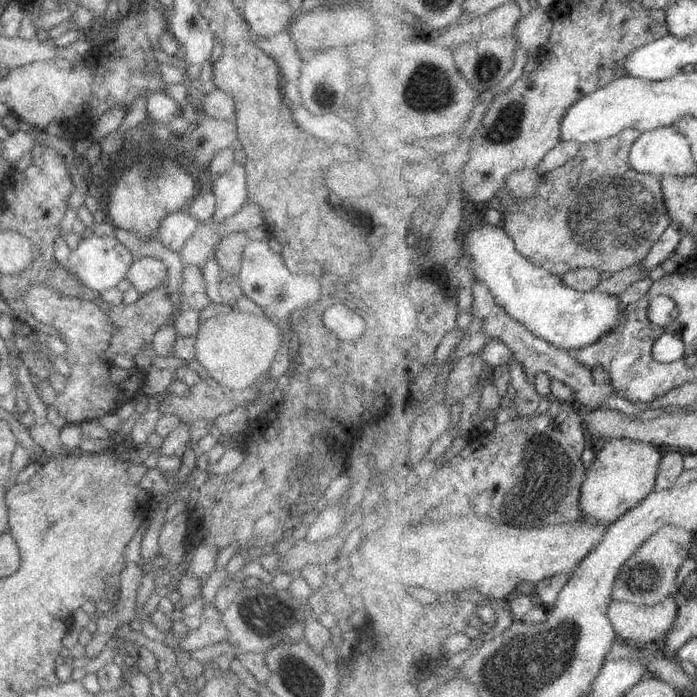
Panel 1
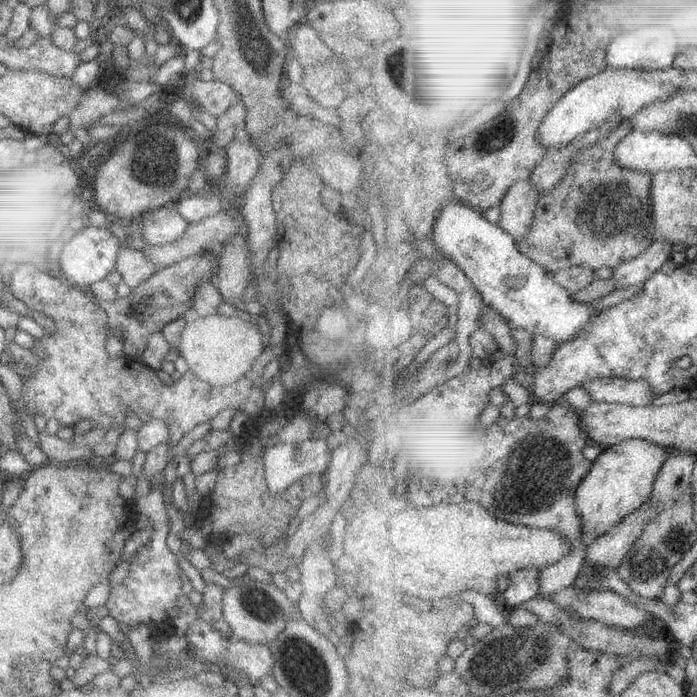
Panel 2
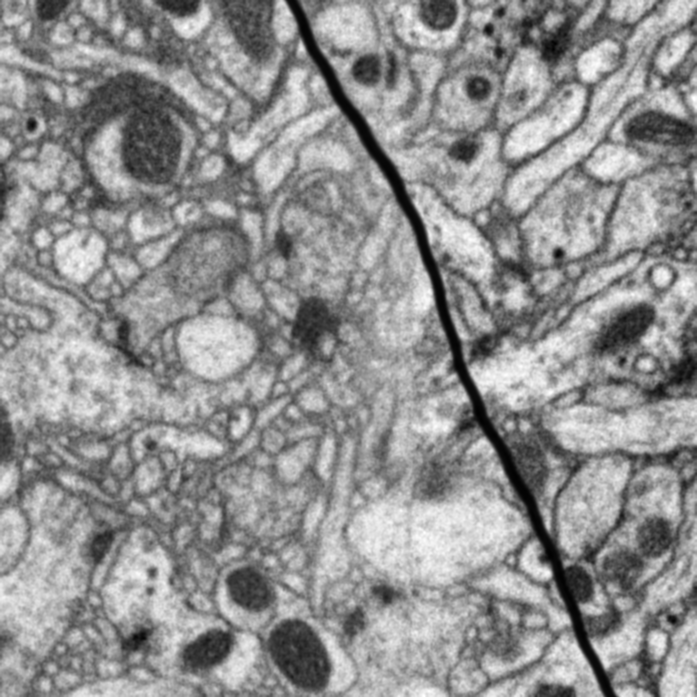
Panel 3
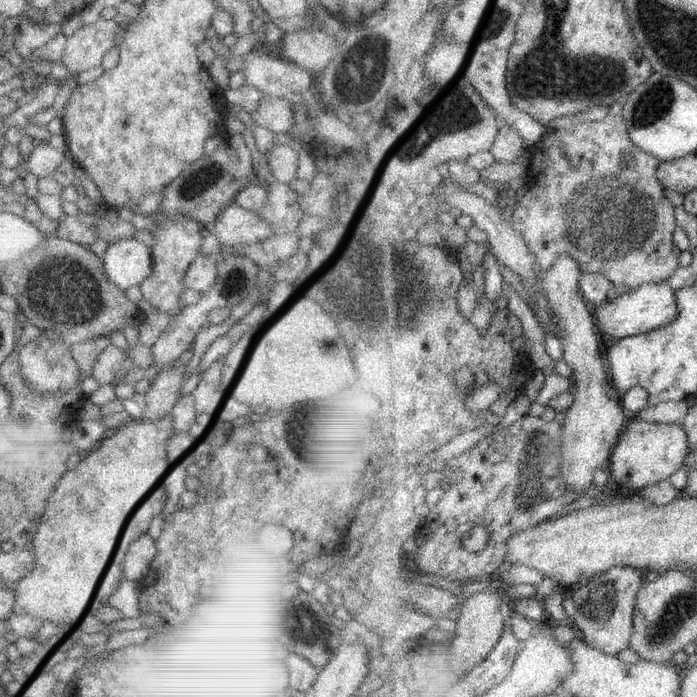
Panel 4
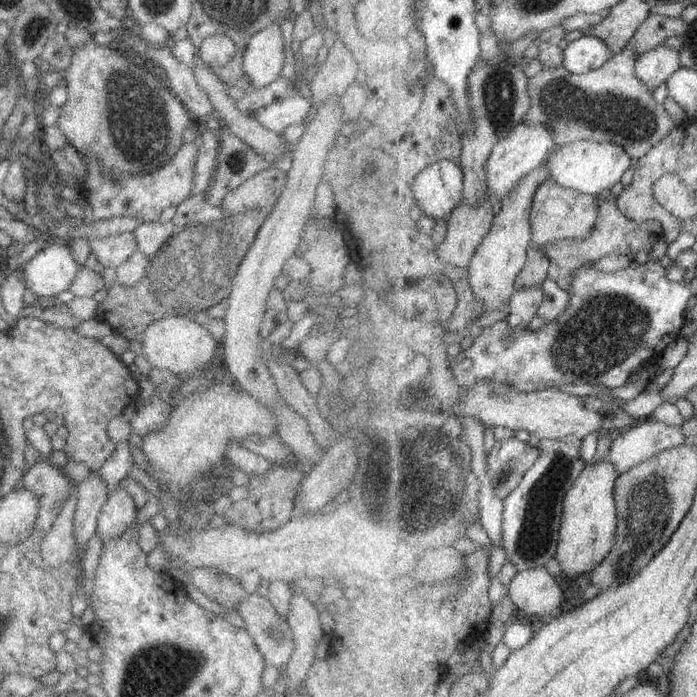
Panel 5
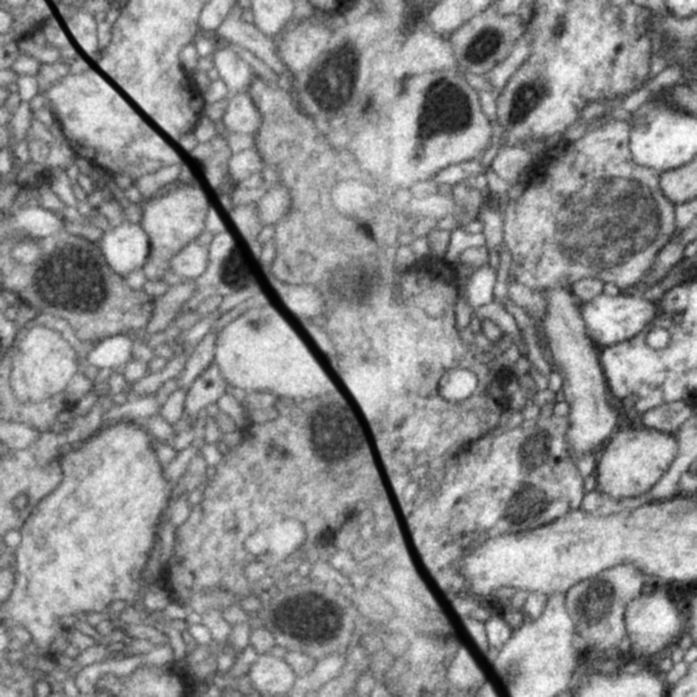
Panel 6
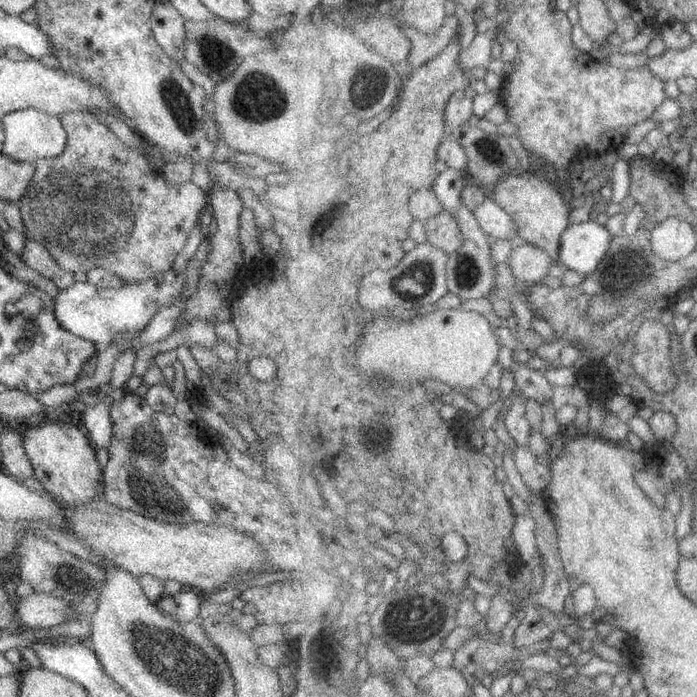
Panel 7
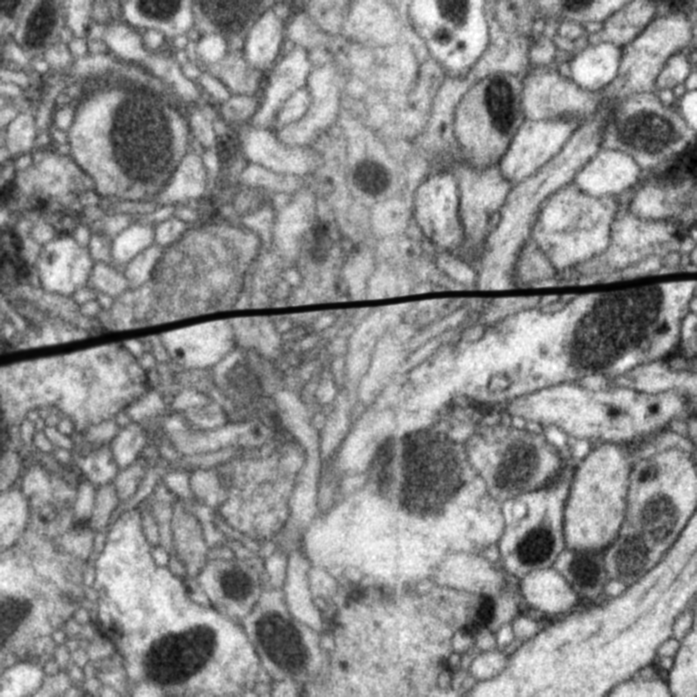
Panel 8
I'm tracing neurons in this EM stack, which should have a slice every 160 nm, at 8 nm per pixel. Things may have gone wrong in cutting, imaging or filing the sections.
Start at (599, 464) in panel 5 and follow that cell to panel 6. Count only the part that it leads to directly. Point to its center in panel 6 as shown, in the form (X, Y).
(637, 460)

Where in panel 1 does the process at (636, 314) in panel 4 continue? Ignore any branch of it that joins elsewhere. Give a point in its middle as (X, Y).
(572, 320)

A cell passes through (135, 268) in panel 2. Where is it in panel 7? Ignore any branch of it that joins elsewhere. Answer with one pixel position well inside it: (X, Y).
(527, 262)

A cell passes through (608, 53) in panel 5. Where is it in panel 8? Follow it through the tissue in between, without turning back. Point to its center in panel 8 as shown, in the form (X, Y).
(595, 68)

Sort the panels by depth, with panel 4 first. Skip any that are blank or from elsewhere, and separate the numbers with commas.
4, 6, 7, 1, 2, 3, 8, 5

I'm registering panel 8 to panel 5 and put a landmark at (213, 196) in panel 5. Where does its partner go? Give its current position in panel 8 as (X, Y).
(215, 197)

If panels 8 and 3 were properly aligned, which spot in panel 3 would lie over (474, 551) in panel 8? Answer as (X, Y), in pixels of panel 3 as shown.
(487, 550)

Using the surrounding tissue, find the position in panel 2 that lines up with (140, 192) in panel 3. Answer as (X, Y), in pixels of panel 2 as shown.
(138, 195)

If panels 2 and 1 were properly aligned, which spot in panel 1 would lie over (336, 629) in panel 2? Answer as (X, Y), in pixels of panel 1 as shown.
(329, 631)

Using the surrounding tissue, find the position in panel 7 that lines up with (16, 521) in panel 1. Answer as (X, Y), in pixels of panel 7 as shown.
(678, 527)

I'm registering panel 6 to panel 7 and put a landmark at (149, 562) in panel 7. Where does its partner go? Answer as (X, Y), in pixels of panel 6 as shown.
(533, 572)

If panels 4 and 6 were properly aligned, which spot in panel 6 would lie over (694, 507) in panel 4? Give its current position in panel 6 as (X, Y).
(688, 513)

